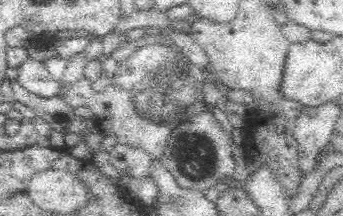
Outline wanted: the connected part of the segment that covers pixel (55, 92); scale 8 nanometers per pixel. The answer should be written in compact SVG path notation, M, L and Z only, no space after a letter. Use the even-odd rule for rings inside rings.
M27 58L17 68L21 87L44 99L60 95L61 83L45 67L45 62Z

